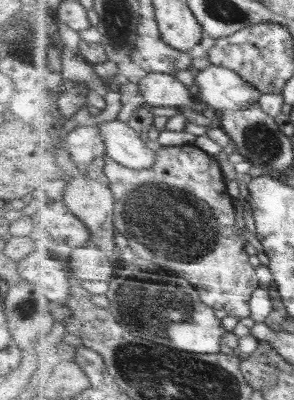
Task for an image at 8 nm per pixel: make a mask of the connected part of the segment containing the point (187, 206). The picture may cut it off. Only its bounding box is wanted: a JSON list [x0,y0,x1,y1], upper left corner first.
[104,144,260,319]

